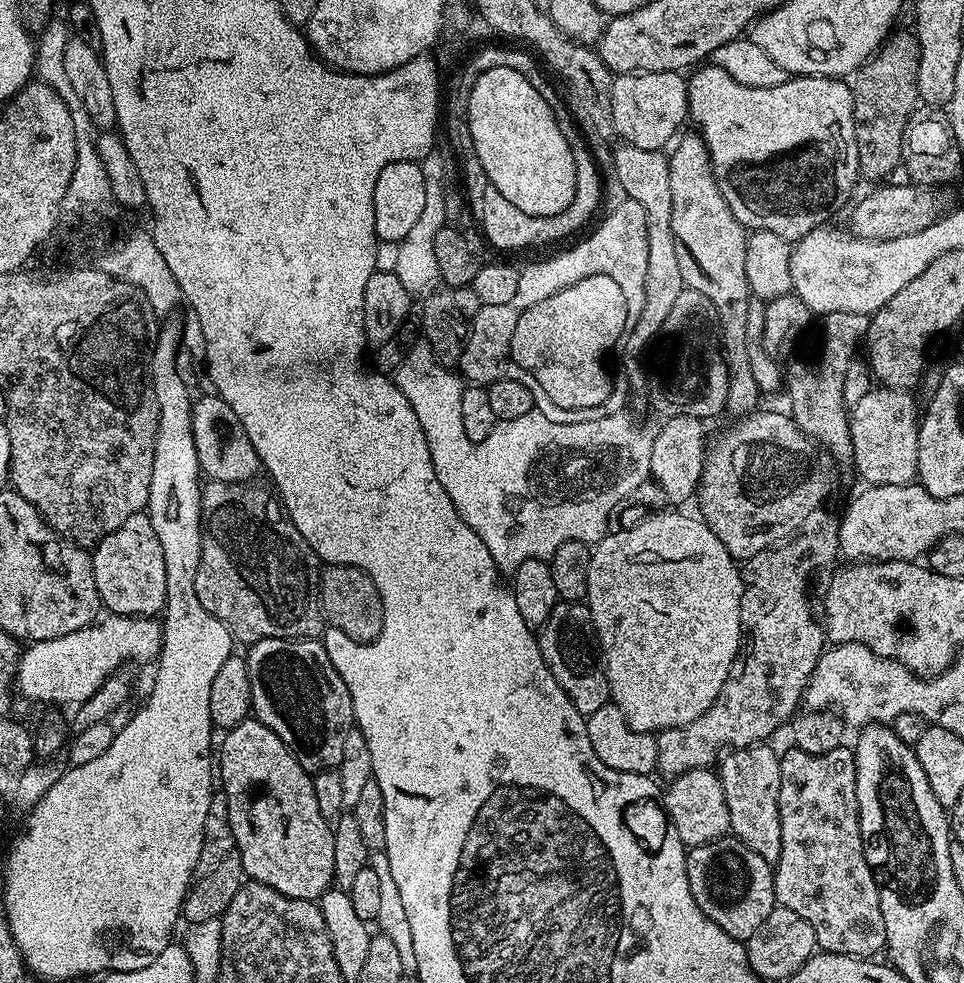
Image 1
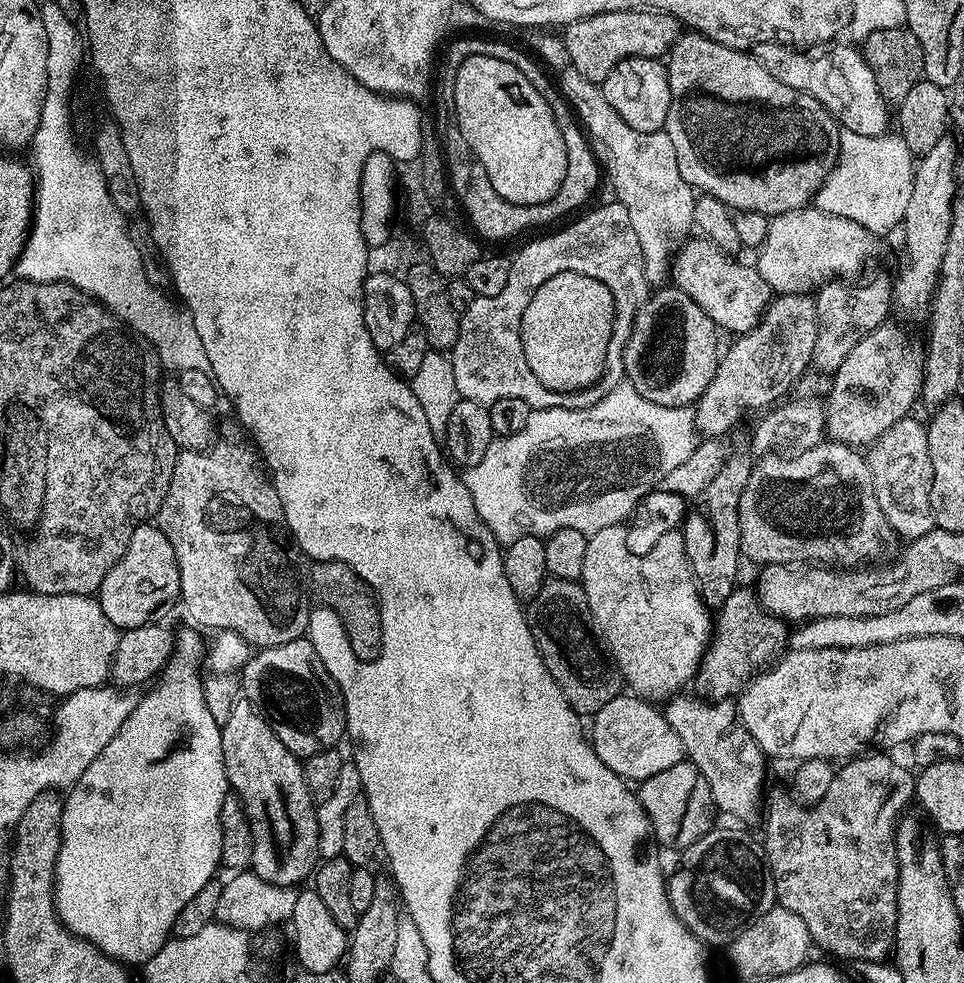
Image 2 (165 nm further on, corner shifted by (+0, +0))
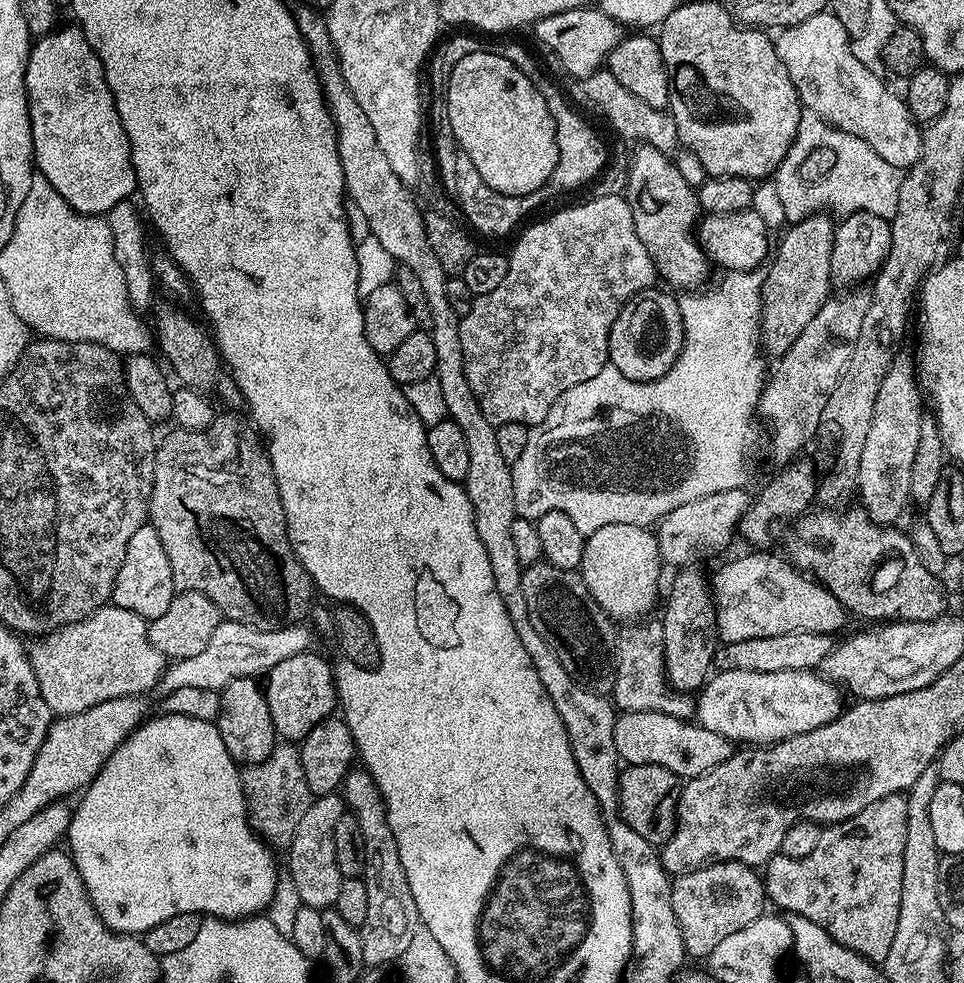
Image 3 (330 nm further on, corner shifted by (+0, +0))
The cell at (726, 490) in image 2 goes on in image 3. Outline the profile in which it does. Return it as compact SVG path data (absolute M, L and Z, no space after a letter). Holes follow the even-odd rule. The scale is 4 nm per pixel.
M689 566L679 569L672 580L672 589L668 592L668 605L664 608L664 675L667 683L678 692L699 693L708 683L714 661L718 656L718 633L716 631L716 606L712 598L712 589L707 575L699 572L699 567Z

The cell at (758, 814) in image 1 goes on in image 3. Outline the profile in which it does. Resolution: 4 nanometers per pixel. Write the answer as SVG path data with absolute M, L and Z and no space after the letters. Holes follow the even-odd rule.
M641 618L628 622L616 637L616 677L610 699L621 713L661 712L679 720L691 721L696 715L695 699L666 683L664 675L664 625L659 619Z

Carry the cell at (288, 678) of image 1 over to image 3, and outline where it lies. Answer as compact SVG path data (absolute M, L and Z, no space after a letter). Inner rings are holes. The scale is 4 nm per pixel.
M309 650L294 654L294 658L286 658L286 662L278 662L267 672L266 681L263 685L264 697L270 706L270 718L276 727L276 735L284 742L299 742L304 739L318 722L327 720L329 716L337 711L338 701L336 698L336 677L333 665L328 665L320 656L315 656L315 651Z

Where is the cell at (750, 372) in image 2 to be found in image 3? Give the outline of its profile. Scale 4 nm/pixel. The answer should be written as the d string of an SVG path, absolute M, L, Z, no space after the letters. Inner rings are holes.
M813 214L805 220L789 223L783 232L784 237L781 238L777 248L775 245L774 255L767 265L768 272L766 271L763 275L764 284L760 287L760 342L763 351L769 357L772 355L772 358L784 356L786 350L790 350L790 346L794 346L798 334L802 334L802 330L806 330L806 322L810 322L810 318L814 318L814 314L818 314L818 310L827 302L834 288L830 270L830 254L836 233L833 217L828 214Z

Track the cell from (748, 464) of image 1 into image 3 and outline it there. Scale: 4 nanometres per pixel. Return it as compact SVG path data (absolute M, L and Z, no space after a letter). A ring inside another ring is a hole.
M853 506L844 513L840 510L809 511L791 521L790 527L783 533L787 559L801 573L811 574L825 588L829 588L838 598L838 602L853 617L861 616L868 622L895 622L898 620L938 620L945 615L944 592L940 589L941 581L920 565L918 554L912 545L911 535L899 532L899 527L884 527L875 524L864 513L863 508Z

